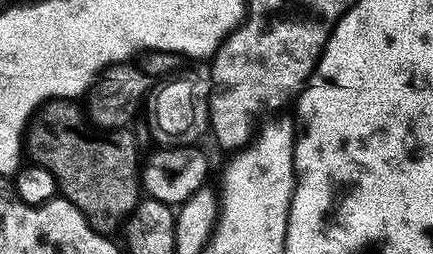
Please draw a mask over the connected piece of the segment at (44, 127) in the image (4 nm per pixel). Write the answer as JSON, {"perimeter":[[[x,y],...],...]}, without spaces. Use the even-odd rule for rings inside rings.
{"perimeter":[[[48,100],[33,113],[23,148],[32,163],[51,170],[58,193],[81,211],[95,231],[113,234],[124,225],[143,192],[137,140],[131,133],[129,128],[94,128],[74,101]]]}

